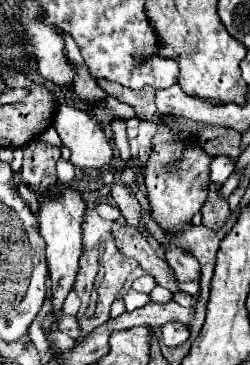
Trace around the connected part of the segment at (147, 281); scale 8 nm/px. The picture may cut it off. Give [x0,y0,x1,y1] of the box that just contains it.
[131,275,157,294]

